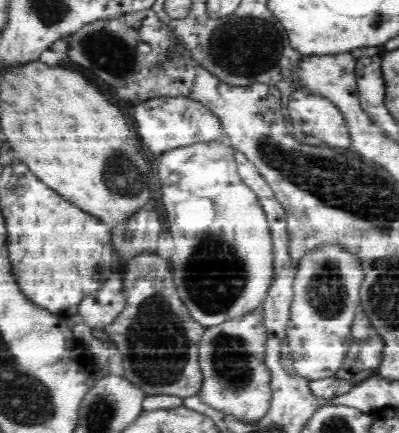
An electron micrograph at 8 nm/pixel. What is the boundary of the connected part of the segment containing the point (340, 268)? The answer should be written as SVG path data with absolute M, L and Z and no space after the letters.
M335 245L315 249L315 253L307 253L299 260L287 335L293 369L309 381L332 377L347 356L352 341L352 321L364 280L359 263L357 256Z

